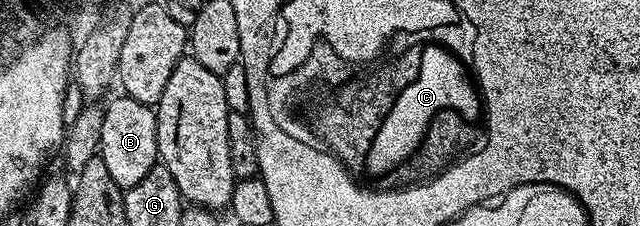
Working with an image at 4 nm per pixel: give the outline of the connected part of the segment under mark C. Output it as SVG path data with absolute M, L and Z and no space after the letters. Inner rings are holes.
M427 38L427 43L437 43L433 45L437 49L429 49L429 53L421 55L415 79L405 83L401 93L398 93L399 97L391 107L393 114L388 117L383 135L379 136L369 155L368 176L383 175L390 180L395 173L399 173L399 169L403 169L406 159L407 169L412 167L416 162L415 158L423 152L423 145L431 135L435 121L443 113L453 113L469 133L477 133L481 123L481 92L477 83L467 83L467 79L473 74L467 65L459 65L459 73L457 65L447 57L451 53L445 47L451 49L455 42L444 41L442 38Z

